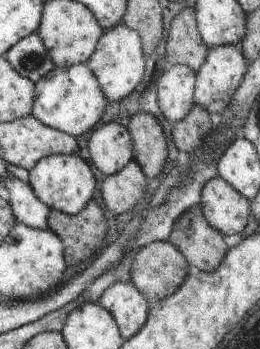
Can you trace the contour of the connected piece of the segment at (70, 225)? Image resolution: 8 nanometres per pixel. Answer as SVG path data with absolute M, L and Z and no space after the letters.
M94 198L78 215L50 210L48 227L63 243L66 265L77 268L84 266L103 248L108 230L104 213Z

